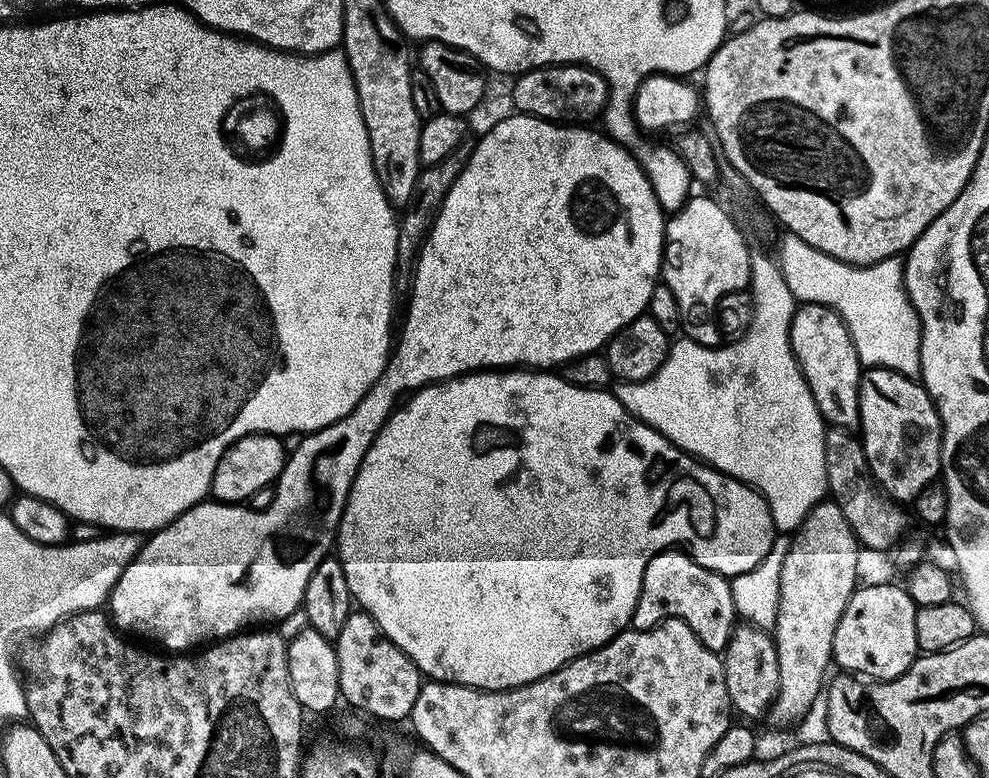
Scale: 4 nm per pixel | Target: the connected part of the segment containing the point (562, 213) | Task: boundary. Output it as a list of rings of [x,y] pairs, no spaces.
[[[512,114],[509,120],[504,120],[501,124],[496,124],[484,136],[484,141],[481,139],[477,143],[474,154],[470,158],[470,162],[466,166],[466,170],[462,170],[462,178],[458,178],[458,182],[454,186],[454,190],[450,190],[450,194],[446,198],[446,202],[442,206],[442,210],[438,214],[438,218],[432,227],[432,233],[428,235],[428,240],[425,242],[423,248],[420,249],[420,256],[416,259],[416,271],[411,277],[412,283],[412,301],[408,304],[408,317],[404,320],[404,329],[399,329],[398,343],[395,345],[394,351],[391,353],[388,361],[388,366],[385,368],[382,378],[378,378],[378,382],[366,394],[366,398],[362,398],[362,402],[358,402],[358,406],[346,418],[342,418],[338,422],[334,422],[334,426],[326,426],[321,432],[314,432],[303,437],[304,440],[296,448],[296,453],[293,451],[289,455],[287,464],[284,465],[284,473],[280,475],[280,479],[276,481],[274,487],[276,489],[276,497],[271,506],[256,512],[250,506],[237,506],[235,504],[222,504],[219,502],[205,502],[199,504],[196,508],[191,508],[185,516],[180,516],[174,524],[169,524],[167,528],[161,528],[159,532],[155,533],[145,543],[144,548],[137,555],[132,565],[122,574],[121,580],[118,582],[116,588],[113,590],[110,607],[110,619],[113,624],[121,633],[129,634],[133,632],[136,636],[145,636],[148,640],[153,640],[156,644],[161,644],[161,649],[167,650],[172,654],[188,654],[193,650],[199,649],[201,646],[211,646],[221,640],[228,640],[232,636],[239,636],[245,630],[255,629],[257,626],[272,626],[277,622],[281,622],[296,611],[303,609],[304,599],[306,598],[306,586],[310,586],[310,578],[314,578],[314,570],[318,570],[318,566],[323,560],[329,559],[331,550],[333,551],[334,545],[338,540],[338,533],[340,531],[340,523],[344,517],[344,508],[348,505],[348,499],[352,493],[352,487],[356,481],[358,470],[362,466],[362,462],[366,458],[366,454],[370,450],[370,446],[378,438],[378,434],[384,429],[384,423],[387,422],[388,417],[392,415],[394,409],[397,407],[399,396],[407,397],[409,394],[415,394],[421,388],[428,388],[432,384],[442,384],[445,380],[457,380],[460,376],[471,376],[473,372],[491,372],[493,370],[560,370],[565,366],[574,363],[576,360],[581,360],[587,356],[595,356],[603,353],[607,349],[608,343],[617,336],[626,326],[630,326],[630,322],[634,322],[638,317],[645,315],[650,306],[650,298],[654,298],[654,290],[661,283],[662,269],[664,267],[664,230],[666,227],[666,213],[662,205],[658,202],[658,198],[654,194],[654,186],[650,186],[650,182],[646,178],[646,174],[642,170],[640,163],[632,157],[632,153],[627,148],[622,147],[620,144],[615,144],[609,140],[603,131],[591,132],[593,129],[588,126],[561,126],[559,123],[550,120],[539,120],[533,116],[522,116],[519,114]]]

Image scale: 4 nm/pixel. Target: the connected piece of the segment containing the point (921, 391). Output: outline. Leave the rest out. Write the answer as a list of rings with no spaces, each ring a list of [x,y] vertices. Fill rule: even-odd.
[[[889,368],[867,369],[860,383],[859,435],[864,442],[868,471],[885,496],[915,502],[942,476],[944,424],[923,383]]]

